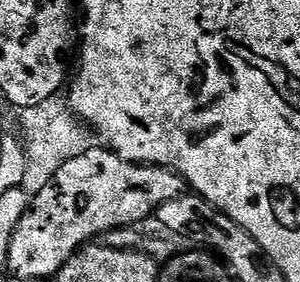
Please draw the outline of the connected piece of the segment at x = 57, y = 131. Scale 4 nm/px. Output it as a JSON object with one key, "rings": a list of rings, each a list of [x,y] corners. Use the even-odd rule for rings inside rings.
{"rings":[[[57,93],[39,102],[36,106],[25,107],[18,111],[21,124],[21,140],[26,152],[25,175],[20,188],[29,197],[35,197],[47,186],[59,166],[77,158],[96,147],[97,138],[93,130],[83,123],[70,110],[68,99]]]}

